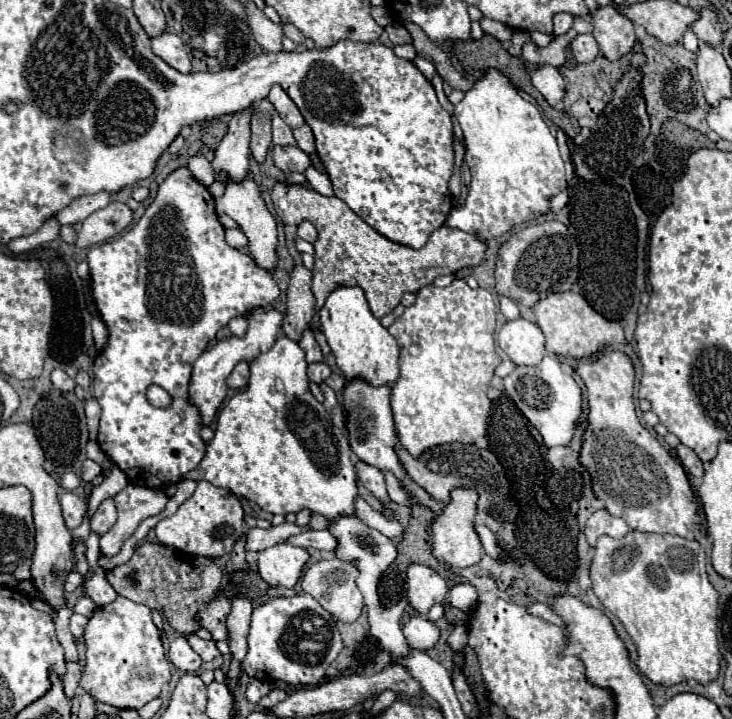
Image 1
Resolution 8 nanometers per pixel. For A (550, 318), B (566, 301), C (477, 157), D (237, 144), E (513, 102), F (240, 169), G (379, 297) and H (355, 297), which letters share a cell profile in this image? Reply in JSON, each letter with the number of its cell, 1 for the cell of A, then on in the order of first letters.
{"A":1,"B":1,"C":2,"D":3,"E":2,"F":3,"G":4,"H":5}

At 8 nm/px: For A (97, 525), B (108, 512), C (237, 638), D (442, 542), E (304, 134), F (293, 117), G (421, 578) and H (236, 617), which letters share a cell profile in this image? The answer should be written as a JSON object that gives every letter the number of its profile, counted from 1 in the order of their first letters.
{"A":1,"B":1,"C":2,"D":3,"E":4,"F":5,"G":6,"H":2}

